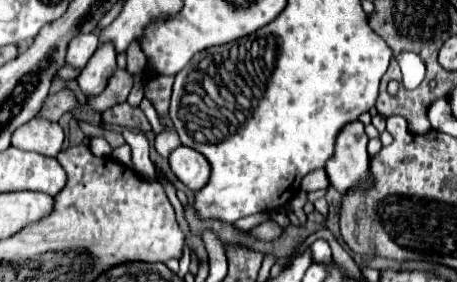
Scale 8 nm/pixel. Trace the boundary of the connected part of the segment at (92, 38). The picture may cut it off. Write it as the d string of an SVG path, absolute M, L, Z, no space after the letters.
M95 33L75 37L75 41L71 41L67 51L67 63L75 69L83 69L89 57L93 55L93 51L97 49L97 45L99 45L99 37Z

